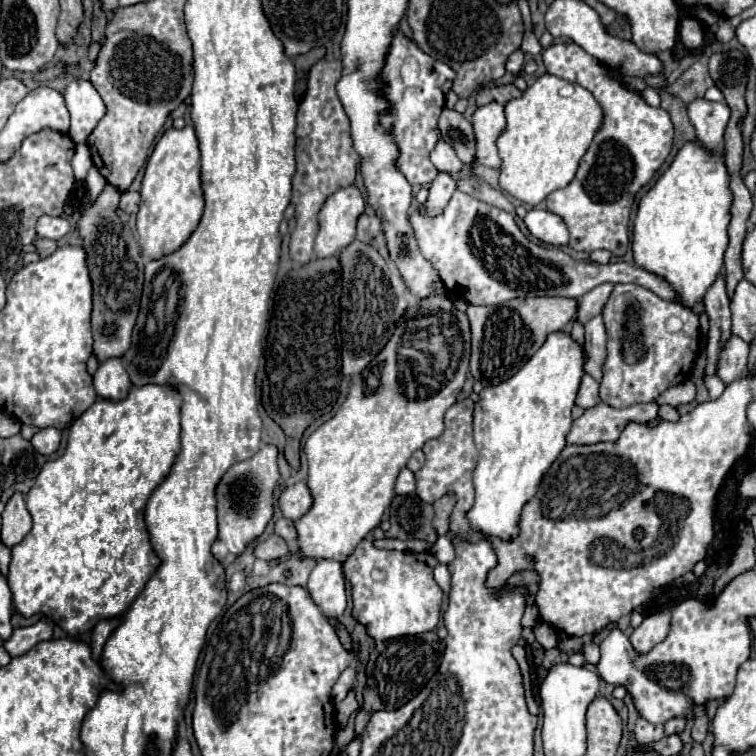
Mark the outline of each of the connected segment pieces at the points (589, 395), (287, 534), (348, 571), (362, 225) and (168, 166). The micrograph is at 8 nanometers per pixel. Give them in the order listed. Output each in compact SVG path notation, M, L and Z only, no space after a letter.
M584 374L584 376L582 376L582 382L580 382L578 396L576 396L576 404L582 406L582 408L592 408L594 404L598 404L598 402L600 402L598 386L600 386L600 384L598 384L590 374Z
M278 518L274 522L274 532L278 536L282 536L286 542L292 542L296 538L296 530L294 530L294 522L290 518Z
M364 538L356 546L354 554L342 564L342 574L352 588L352 618L364 624L366 632L374 640L390 640L398 636L414 636L434 630L440 620L440 602L442 602L442 590L432 576L434 566L436 566L436 558L430 552L416 554L416 552L384 550L384 548L376 548L370 538Z
M362 214L358 216L358 222L356 222L356 238L362 240L362 242L372 242L372 238L380 232L380 220L372 214Z
M192 126L182 130L170 128L162 134L148 160L140 196L142 204L136 216L136 230L142 254L150 260L158 260L170 252L176 252L198 226L204 210L200 186L200 148Z

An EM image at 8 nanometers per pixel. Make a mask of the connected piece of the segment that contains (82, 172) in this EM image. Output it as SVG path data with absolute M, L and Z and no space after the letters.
M76 144L76 154L72 158L72 172L76 176L76 180L84 180L88 174L88 164L90 164L90 154L88 154L88 146L86 144Z

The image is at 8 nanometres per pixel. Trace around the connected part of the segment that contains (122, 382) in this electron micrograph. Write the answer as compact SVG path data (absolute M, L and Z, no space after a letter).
M110 358L98 366L98 372L94 374L94 388L98 398L104 400L124 400L130 392L130 378L122 366L120 358Z

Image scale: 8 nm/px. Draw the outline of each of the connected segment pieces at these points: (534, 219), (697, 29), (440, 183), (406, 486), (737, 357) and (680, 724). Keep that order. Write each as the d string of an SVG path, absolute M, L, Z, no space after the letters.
M532 208L526 214L524 224L530 230L530 234L544 244L552 244L552 246L566 246L568 244L566 224L562 222L560 216L548 212L548 210Z
M682 18L680 22L680 40L686 44L686 48L696 50L704 44L704 28L696 18Z
M438 172L436 180L430 184L428 202L422 204L422 208L424 208L428 214L432 214L432 216L440 214L442 208L448 204L450 196L454 194L454 190L456 190L454 178L452 178L448 172Z
M408 468L400 470L398 480L396 480L396 494L410 494L414 488L416 488L414 474L412 474Z
M730 336L730 340L724 344L724 348L718 354L718 368L716 376L724 382L730 384L742 374L746 374L746 364L748 364L748 352L750 346L740 338L740 336Z
M682 716L682 718L672 718L672 720L668 720L666 724L664 724L664 732L666 732L666 736L670 736L670 734L680 734L682 730L684 730L684 726L686 726L686 718Z

